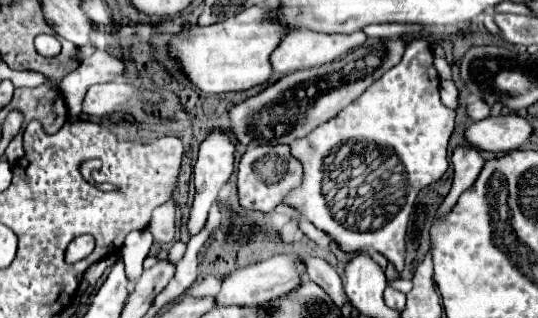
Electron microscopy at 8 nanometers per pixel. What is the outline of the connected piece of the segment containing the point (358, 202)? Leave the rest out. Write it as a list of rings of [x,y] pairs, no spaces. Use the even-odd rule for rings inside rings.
[[[413,39],[405,49],[403,59],[359,95],[359,99],[339,111],[335,119],[321,123],[309,135],[289,143],[291,155],[303,165],[303,181],[301,187],[295,187],[283,199],[283,203],[293,207],[299,215],[305,215],[317,229],[325,231],[343,253],[355,255],[373,249],[401,273],[407,221],[415,197],[423,187],[439,181],[447,171],[447,141],[453,133],[453,121],[455,111],[445,107],[439,97],[439,77],[433,69],[431,47],[425,39]],[[391,175],[395,175],[393,183],[389,183]]]

